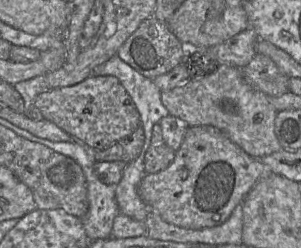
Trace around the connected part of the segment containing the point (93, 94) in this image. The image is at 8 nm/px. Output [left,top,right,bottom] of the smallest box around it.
[35,75,140,151]

